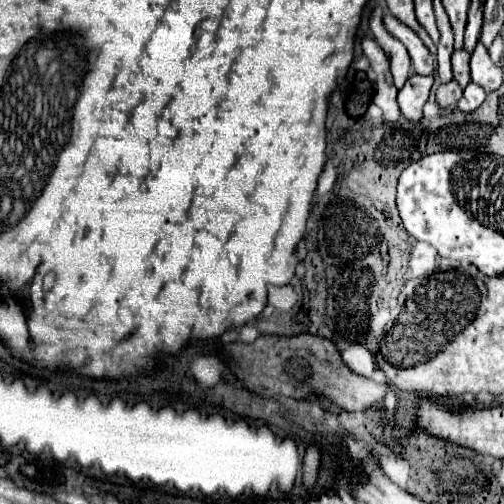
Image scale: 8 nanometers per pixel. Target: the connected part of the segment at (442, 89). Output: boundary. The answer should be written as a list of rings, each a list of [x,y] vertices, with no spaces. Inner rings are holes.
[[[449,81],[445,85],[439,85],[437,89],[437,103],[441,107],[451,107],[451,105],[457,105],[457,101],[461,99],[461,87],[457,87],[455,81]]]

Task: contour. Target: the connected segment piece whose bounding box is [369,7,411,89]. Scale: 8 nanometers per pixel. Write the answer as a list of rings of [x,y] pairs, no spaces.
[[[375,7],[371,17],[369,17],[369,27],[377,39],[377,43],[383,47],[385,55],[389,57],[391,63],[391,73],[395,79],[395,85],[401,89],[409,77],[409,67],[411,67],[411,59],[405,51],[405,45],[401,45],[393,35],[389,35],[389,31],[383,27],[383,9]]]

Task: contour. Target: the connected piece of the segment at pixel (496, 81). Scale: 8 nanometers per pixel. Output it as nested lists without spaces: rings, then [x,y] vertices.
[[[477,43],[471,55],[471,81],[483,87],[487,93],[499,89],[503,83],[503,71],[491,61],[487,49],[481,47],[481,43]]]

